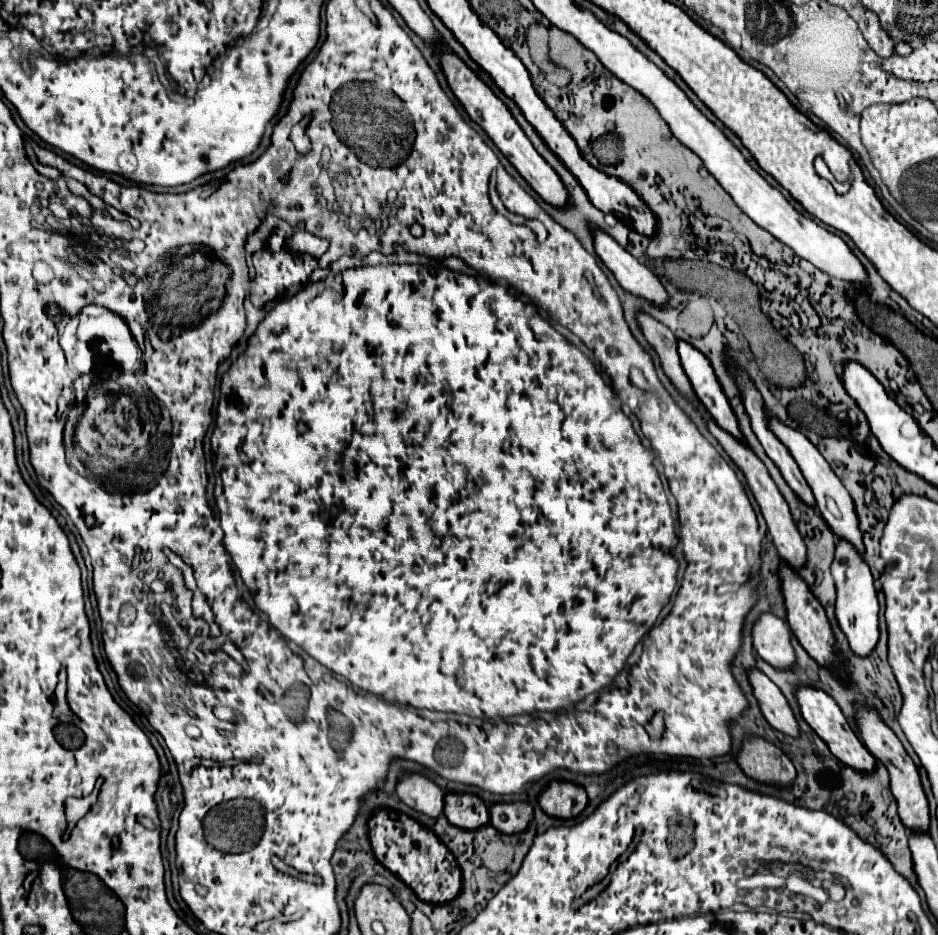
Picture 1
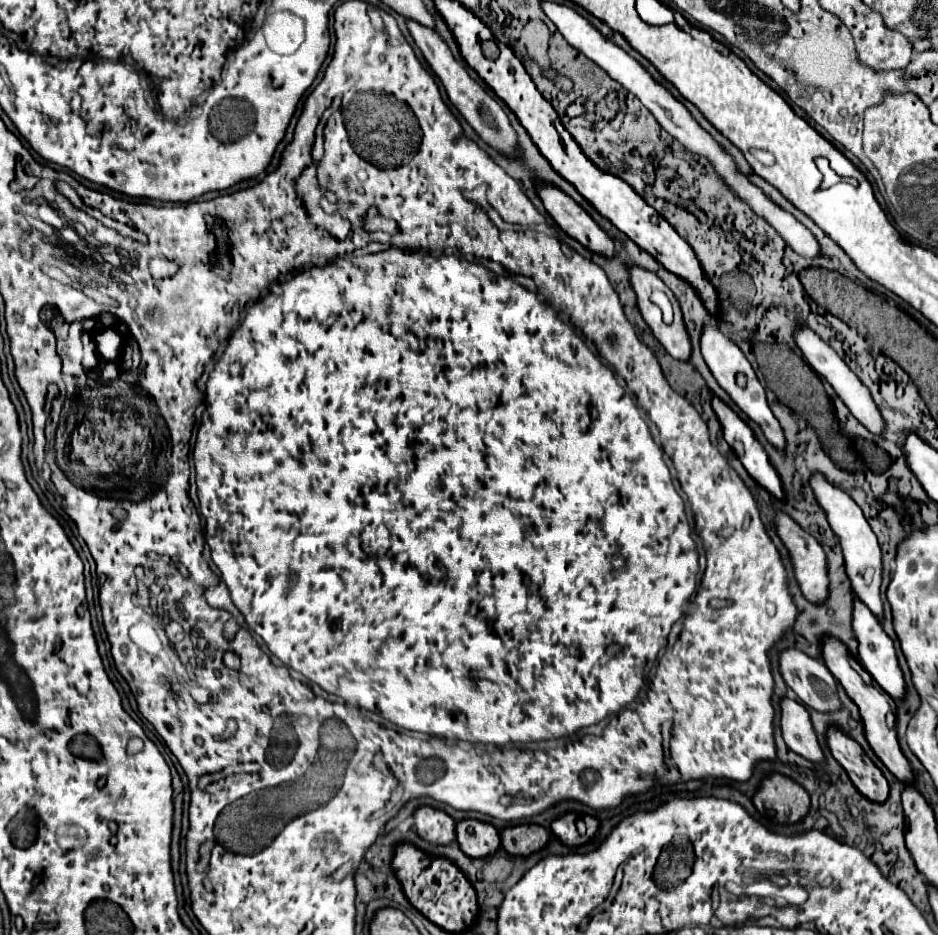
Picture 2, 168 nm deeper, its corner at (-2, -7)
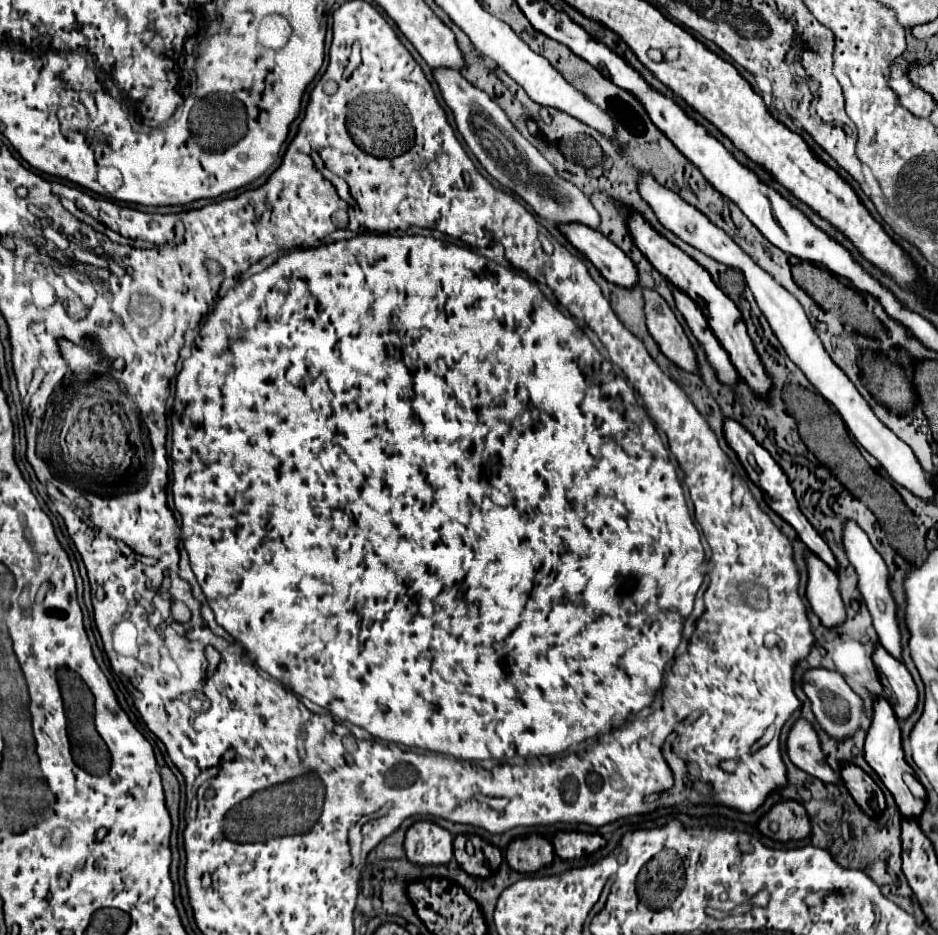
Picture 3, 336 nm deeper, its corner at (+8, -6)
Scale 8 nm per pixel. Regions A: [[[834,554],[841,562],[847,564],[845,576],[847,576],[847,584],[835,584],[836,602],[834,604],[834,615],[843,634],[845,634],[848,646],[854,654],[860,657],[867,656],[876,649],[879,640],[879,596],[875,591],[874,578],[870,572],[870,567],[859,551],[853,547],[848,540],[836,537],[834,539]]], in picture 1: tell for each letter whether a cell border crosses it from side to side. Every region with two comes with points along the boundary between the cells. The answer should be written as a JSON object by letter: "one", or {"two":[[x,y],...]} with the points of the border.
{"A":"one"}

